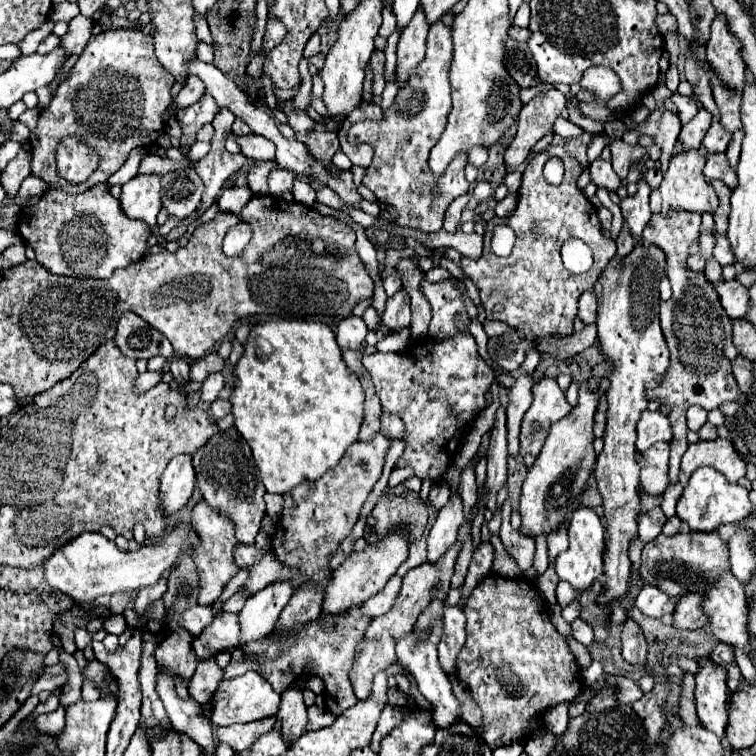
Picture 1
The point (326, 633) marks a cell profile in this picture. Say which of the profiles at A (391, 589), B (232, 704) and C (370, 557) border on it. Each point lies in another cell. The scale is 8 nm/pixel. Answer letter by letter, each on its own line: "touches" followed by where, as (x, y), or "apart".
A: touches (363, 614)
B: touches (259, 674)
C: touches (342, 614)

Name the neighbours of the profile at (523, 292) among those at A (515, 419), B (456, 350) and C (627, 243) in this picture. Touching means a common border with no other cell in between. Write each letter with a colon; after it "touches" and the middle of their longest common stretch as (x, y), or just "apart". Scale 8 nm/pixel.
A: apart
B: apart
C: touches (616, 248)

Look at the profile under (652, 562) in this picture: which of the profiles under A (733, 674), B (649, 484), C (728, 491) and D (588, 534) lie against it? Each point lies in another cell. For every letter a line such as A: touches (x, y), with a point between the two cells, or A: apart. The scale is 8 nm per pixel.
A: apart
B: apart
C: touches (703, 531)
D: apart

